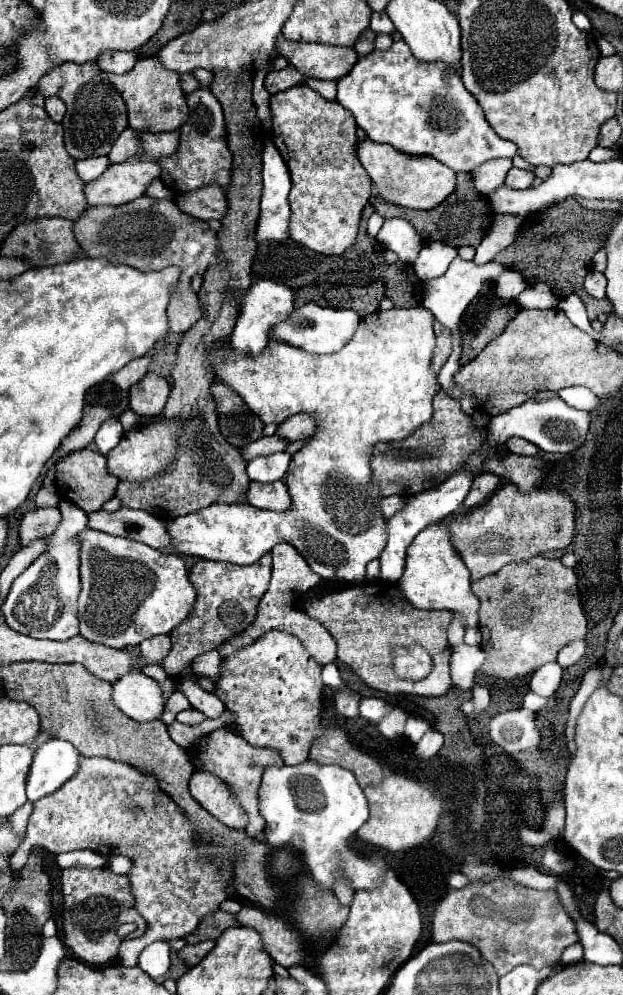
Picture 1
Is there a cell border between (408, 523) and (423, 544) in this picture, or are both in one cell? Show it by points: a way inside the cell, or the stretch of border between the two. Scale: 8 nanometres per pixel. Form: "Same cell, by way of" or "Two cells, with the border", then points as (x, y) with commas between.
Two cells, with the border (396, 584), (405, 569), (406, 551), (409, 544), (411, 544), (421, 530), (424, 530), (431, 524), (443, 521)

